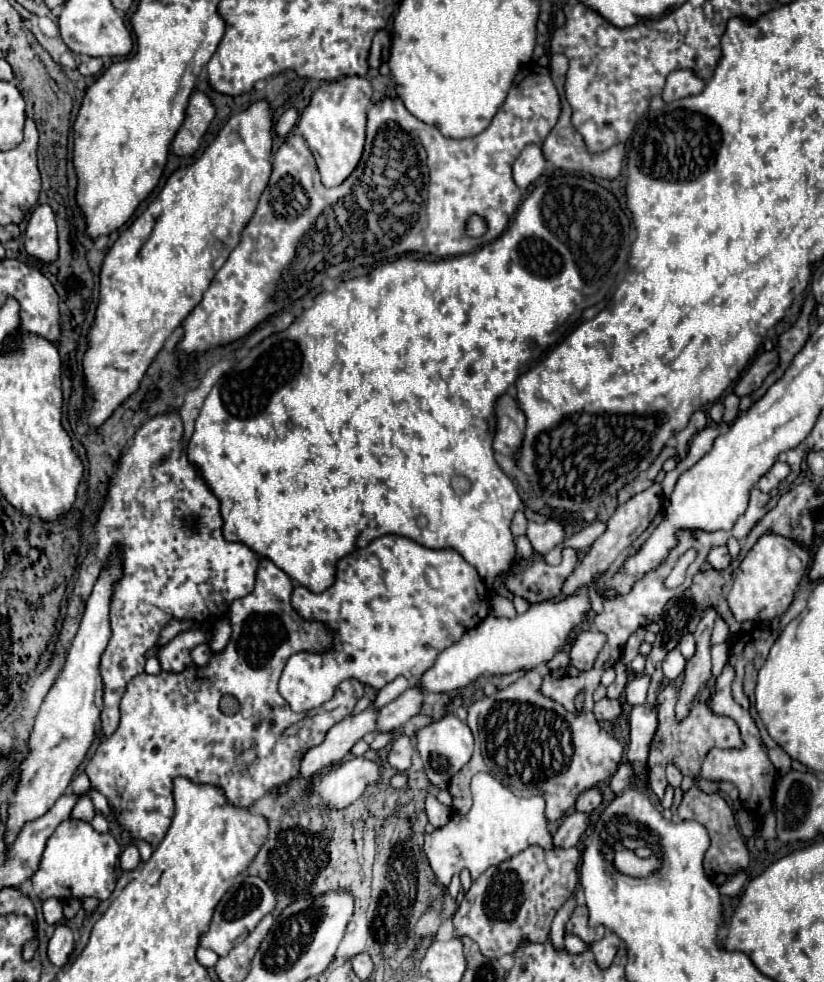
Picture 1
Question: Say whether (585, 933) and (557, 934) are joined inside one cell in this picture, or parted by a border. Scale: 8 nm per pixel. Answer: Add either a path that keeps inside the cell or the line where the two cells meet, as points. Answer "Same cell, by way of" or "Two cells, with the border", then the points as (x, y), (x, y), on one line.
Two cells, with the border (567, 934), (565, 932), (565, 926), (567, 925), (567, 922), (569, 921), (569, 918), (571, 917), (573, 910), (575, 909), (574, 895)

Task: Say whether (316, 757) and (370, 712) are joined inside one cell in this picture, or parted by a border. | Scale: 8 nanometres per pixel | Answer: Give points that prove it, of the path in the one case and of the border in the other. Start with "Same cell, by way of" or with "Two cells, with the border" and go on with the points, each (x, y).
Same cell, by way of (342, 737)

